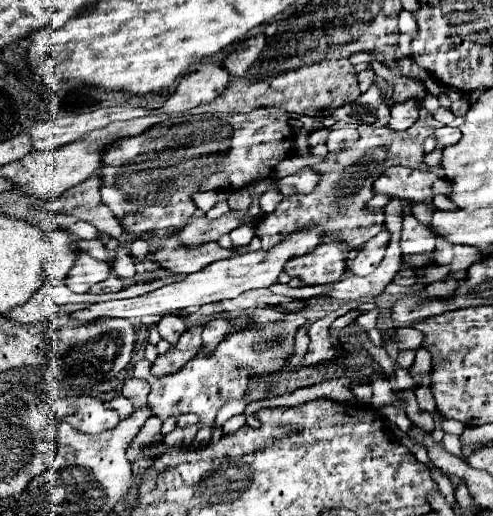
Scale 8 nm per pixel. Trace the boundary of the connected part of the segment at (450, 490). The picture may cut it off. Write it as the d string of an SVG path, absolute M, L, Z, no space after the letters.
M432 473L432 479L438 483L438 489L446 499L454 499L454 487L452 487L452 483L450 483L450 479L446 475Z

